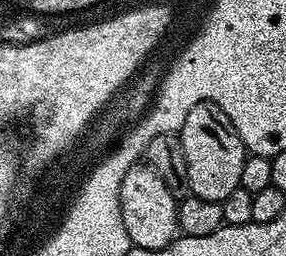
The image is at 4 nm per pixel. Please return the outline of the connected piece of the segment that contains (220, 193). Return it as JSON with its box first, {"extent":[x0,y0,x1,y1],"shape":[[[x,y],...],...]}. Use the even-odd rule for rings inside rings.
{"extent":[177,103,249,203],"shape":[[[198,103],[189,109],[189,117],[185,117],[185,125],[177,134],[185,153],[190,194],[205,201],[222,203],[229,193],[233,193],[233,189],[239,187],[241,168],[245,166],[249,154],[229,117],[216,103]]]}

